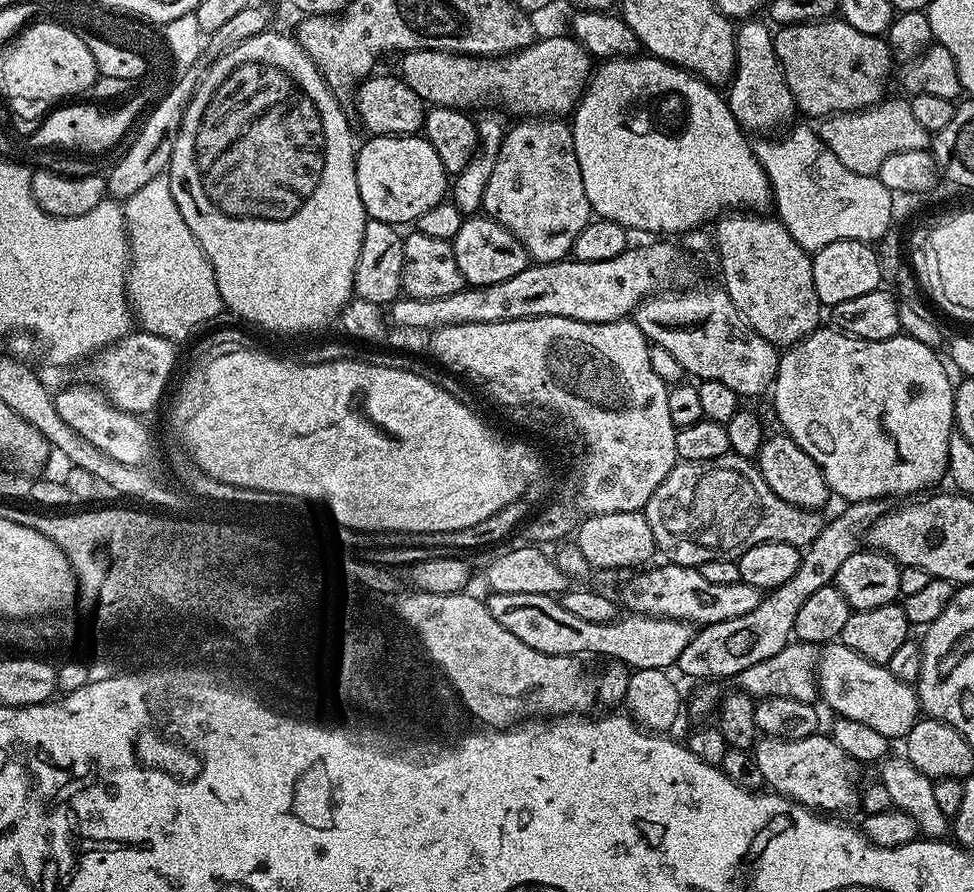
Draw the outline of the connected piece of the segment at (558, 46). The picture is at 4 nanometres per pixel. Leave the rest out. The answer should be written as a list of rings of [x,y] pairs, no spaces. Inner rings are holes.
[[[568,34],[537,39],[528,48],[503,56],[465,56],[419,48],[403,53],[398,65],[399,75],[425,105],[473,110],[479,104],[493,104],[493,109],[513,112],[516,118],[567,117],[580,103],[593,71],[593,57]]]

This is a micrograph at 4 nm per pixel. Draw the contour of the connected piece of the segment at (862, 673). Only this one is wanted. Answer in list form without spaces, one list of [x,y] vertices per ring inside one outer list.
[[[842,643],[821,647],[816,661],[816,686],[821,701],[825,700],[836,716],[854,718],[889,738],[903,738],[916,725],[922,709],[916,689],[890,674],[882,664],[875,664]]]

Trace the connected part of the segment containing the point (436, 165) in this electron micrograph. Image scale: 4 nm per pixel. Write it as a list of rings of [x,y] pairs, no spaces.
[[[423,135],[414,136],[372,136],[359,145],[356,154],[356,177],[358,194],[362,194],[362,206],[373,220],[381,220],[397,226],[411,225],[426,210],[438,206],[450,188],[450,176],[445,172],[434,146]]]

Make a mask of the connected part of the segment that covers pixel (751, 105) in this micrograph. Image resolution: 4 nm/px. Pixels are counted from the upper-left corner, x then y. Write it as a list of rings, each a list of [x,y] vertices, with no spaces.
[[[748,18],[741,23],[744,25],[736,28],[736,69],[732,71],[732,79],[727,85],[726,99],[730,114],[734,114],[734,118],[740,123],[745,133],[776,134],[785,126],[793,123],[792,115],[797,115],[798,109],[794,94],[786,82],[786,74],[778,62],[773,29],[763,19],[761,20],[760,18]]]

